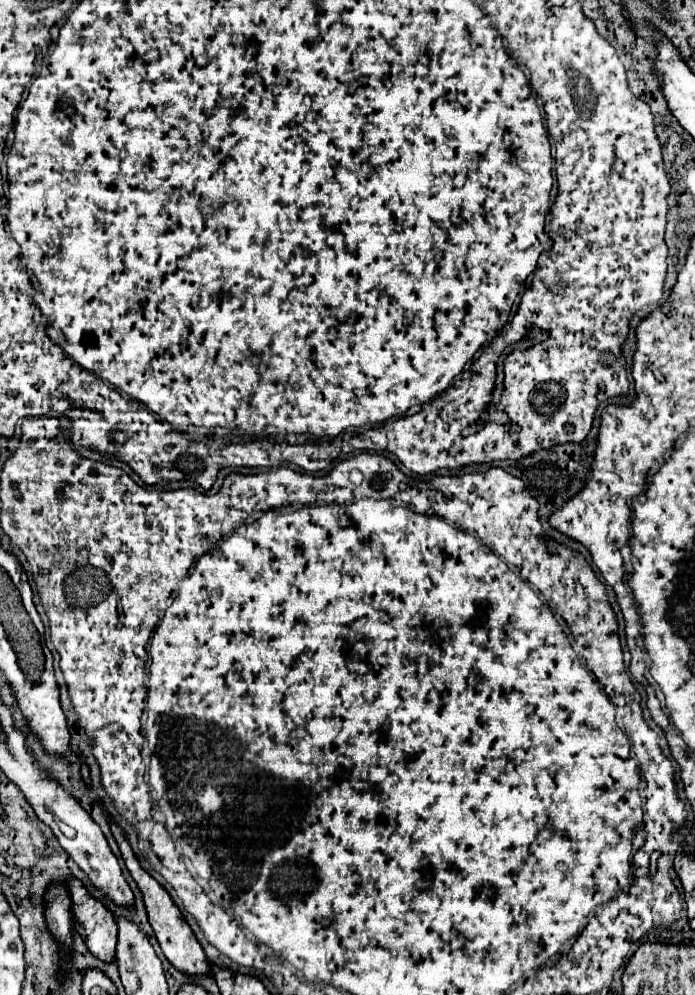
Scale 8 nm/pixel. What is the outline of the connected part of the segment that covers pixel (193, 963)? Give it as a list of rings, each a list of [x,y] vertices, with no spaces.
[[[115,821],[109,823],[109,827],[111,827],[111,833],[113,833],[113,837],[115,837],[115,841],[117,841],[119,849],[121,849],[121,857],[123,857],[123,861],[125,861],[131,877],[135,879],[135,883],[137,883],[141,895],[143,895],[145,909],[147,909],[147,915],[149,915],[149,923],[151,923],[151,927],[155,931],[155,937],[157,937],[157,941],[161,945],[165,957],[169,959],[169,963],[175,965],[179,971],[185,971],[185,973],[191,973],[191,975],[195,975],[195,973],[209,973],[209,961],[205,959],[203,947],[195,939],[195,935],[193,935],[191,927],[187,925],[187,921],[183,919],[179,907],[173,903],[173,899],[169,897],[169,893],[139,865],[139,861],[137,861],[137,857],[135,857],[135,853],[131,849],[129,841],[125,839],[123,829]]]

